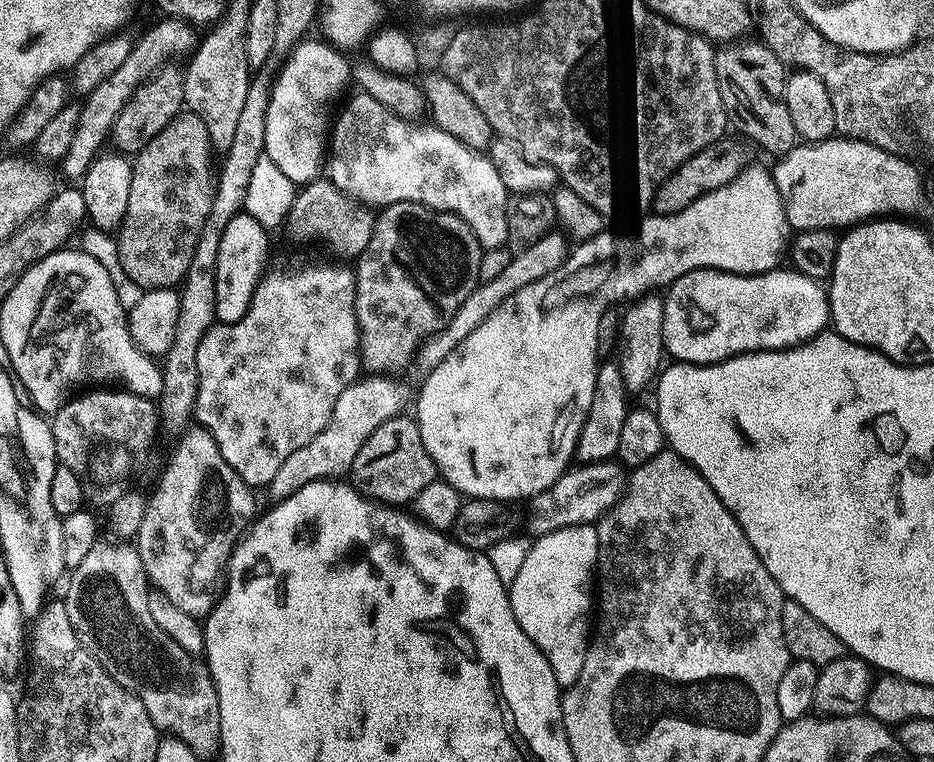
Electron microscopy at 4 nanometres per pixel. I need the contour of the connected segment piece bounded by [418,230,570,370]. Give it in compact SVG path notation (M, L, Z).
M563 231L547 232L526 250L515 253L512 261L506 266L506 270L502 270L502 274L498 274L498 278L490 278L490 282L485 284L477 283L474 291L448 319L448 324L423 338L418 348L418 357L420 356L420 364L424 370L431 370L434 365L447 358L450 350L454 350L462 342L466 342L467 336L474 334L474 330L478 330L478 326L482 326L482 322L486 322L486 318L490 318L490 314L494 314L494 310L498 310L498 306L502 306L502 302L506 302L506 298L510 298L510 294L522 290L522 286L530 286L530 282L538 282L538 278L546 278L546 274L550 274L554 270L558 270L558 266L562 266L562 262L568 257L569 251L570 244Z

